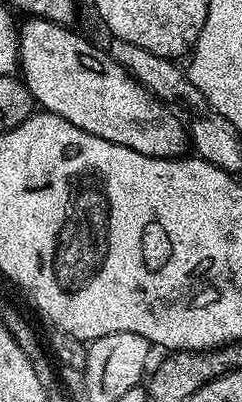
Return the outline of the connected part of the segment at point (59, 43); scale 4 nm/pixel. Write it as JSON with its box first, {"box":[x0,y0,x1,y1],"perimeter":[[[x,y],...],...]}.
{"box":[18,17,190,159],"perimeter":[[[28,17],[18,27],[20,37],[19,74],[28,86],[33,100],[43,110],[54,113],[70,125],[78,125],[78,129],[86,129],[86,133],[94,133],[106,141],[114,141],[118,145],[126,145],[126,149],[134,149],[143,155],[159,159],[175,159],[189,150],[190,140],[181,116],[169,107],[162,99],[156,99],[142,86],[133,75],[118,61],[114,61],[107,50],[87,43],[80,35],[75,35],[71,26],[63,23],[51,23],[49,19]]]}

